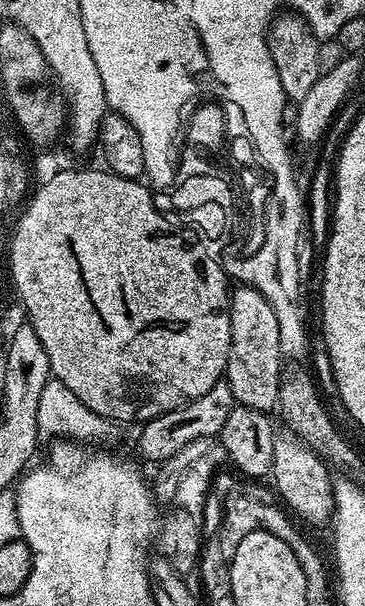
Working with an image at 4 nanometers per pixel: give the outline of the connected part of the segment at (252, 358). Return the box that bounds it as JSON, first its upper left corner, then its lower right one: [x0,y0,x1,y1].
[225,284,285,414]

